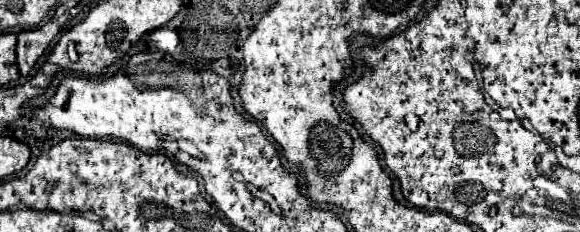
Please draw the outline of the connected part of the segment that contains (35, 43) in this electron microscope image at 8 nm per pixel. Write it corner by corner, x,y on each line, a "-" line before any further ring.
52,18
52,20
48,20
46,24
42,24
38,28
22,30
18,34
18,44
16,44
18,60
16,62
18,62
20,76
28,76
30,74
30,70
40,60
40,56
44,54
44,50
56,38
58,32
60,32
60,26

